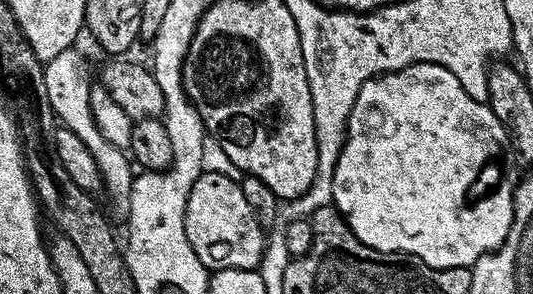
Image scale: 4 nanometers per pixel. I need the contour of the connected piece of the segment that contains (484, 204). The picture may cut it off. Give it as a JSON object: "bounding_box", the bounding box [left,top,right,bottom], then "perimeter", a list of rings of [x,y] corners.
{"bounding_box":[333,62,516,268],"perimeter":[[[418,62],[415,66],[405,66],[402,70],[392,70],[388,74],[378,74],[369,78],[360,88],[356,100],[352,104],[350,119],[346,125],[346,143],[338,157],[334,169],[333,205],[342,213],[352,232],[364,244],[377,250],[389,250],[392,254],[409,254],[418,258],[432,268],[456,268],[457,266],[473,267],[479,258],[492,253],[506,241],[510,225],[514,219],[514,187],[516,177],[510,167],[511,155],[508,153],[506,129],[496,120],[489,105],[480,100],[472,100],[468,92],[464,92],[464,84],[456,80],[448,68],[431,62]]]}

